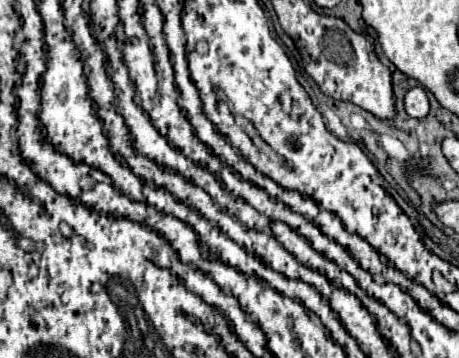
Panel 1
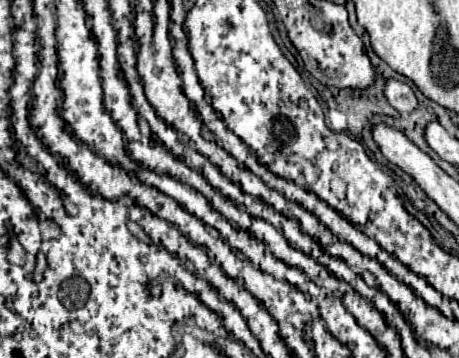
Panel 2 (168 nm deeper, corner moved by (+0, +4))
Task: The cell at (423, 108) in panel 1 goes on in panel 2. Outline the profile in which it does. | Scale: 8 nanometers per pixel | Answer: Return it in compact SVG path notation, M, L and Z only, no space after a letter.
M386 79L384 81L384 95L386 95L388 103L398 113L410 113L418 105L418 101L416 101L410 85L402 83L402 81L396 81L396 79Z

